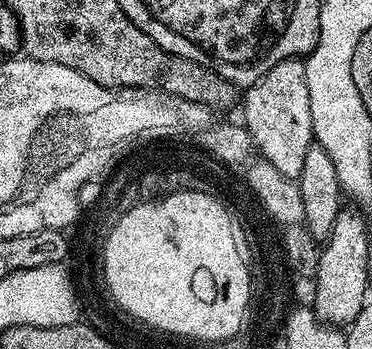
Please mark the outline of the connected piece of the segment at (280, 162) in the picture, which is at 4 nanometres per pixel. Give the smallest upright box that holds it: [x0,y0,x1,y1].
[243,82,314,178]

